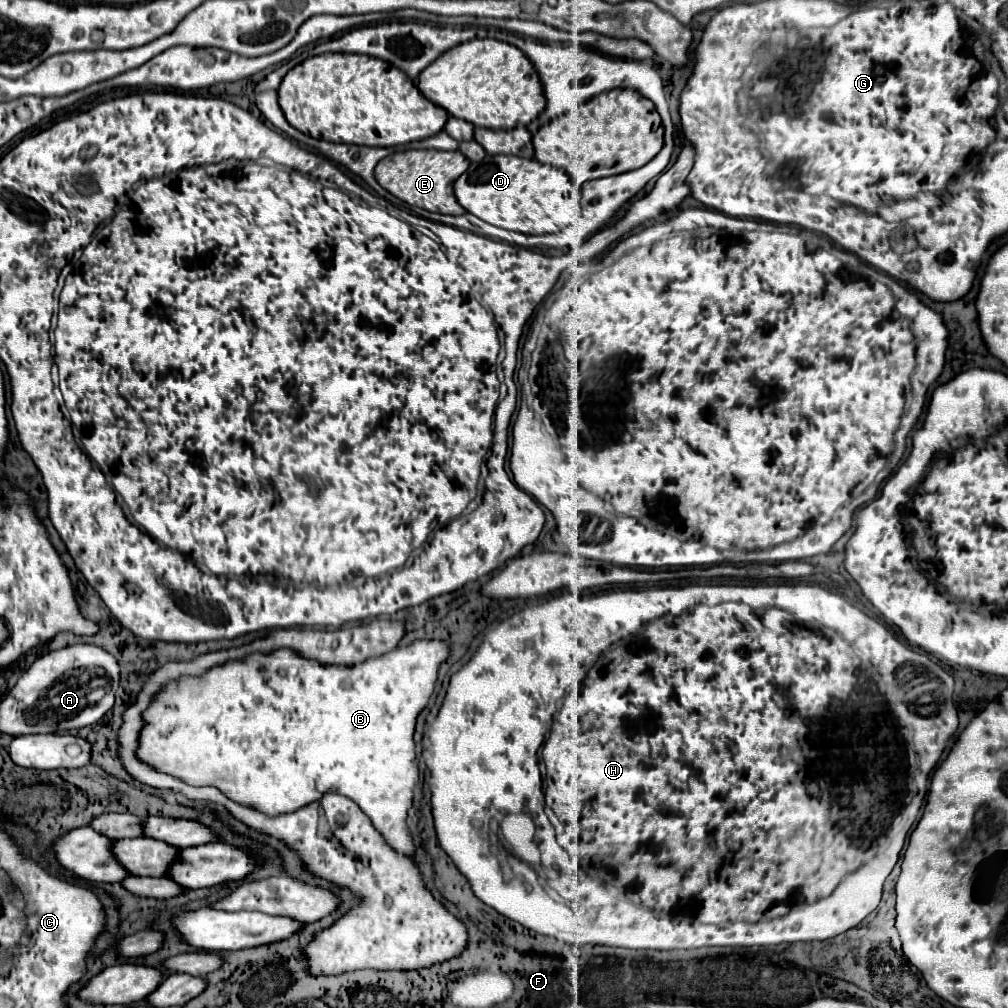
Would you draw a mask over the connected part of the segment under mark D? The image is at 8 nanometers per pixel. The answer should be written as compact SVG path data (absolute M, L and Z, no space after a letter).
M485 156L455 182L457 202L473 216L521 234L555 234L579 218L579 188L553 166L519 156Z

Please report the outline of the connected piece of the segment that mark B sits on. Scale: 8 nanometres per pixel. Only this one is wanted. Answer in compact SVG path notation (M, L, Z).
M417 640L411 646L405 648L395 648L379 658L371 658L367 662L361 662L357 666L351 668L337 668L337 666L321 666L317 662L305 660L301 656L297 656L293 650L283 648L281 652L273 652L269 656L265 654L253 654L247 656L239 662L229 662L221 668L211 668L205 676L201 678L183 678L177 684L169 684L161 696L157 694L155 700L151 702L151 706L145 712L145 728L139 736L139 758L149 762L155 770L159 772L167 772L171 776L177 776L181 780L185 780L187 784L193 786L205 786L205 784L213 784L219 790L223 790L229 798L253 806L265 814L281 814L281 812L293 812L299 810L301 806L320 800L321 793L317 790L315 782L317 778L323 778L325 782L337 782L337 792L351 798L359 808L371 818L371 822L375 824L375 828L383 834L385 840L389 840L387 844L391 848L395 848L397 852L403 854L413 854L415 852L415 844L405 828L405 818L407 818L407 810L411 806L413 800L413 788L417 784L417 764L413 762L415 758L415 746L413 746L413 730L415 730L415 720L417 714L425 708L431 692L433 692L433 684L437 678L437 668L439 664L449 656L449 646L445 642L437 642L437 640Z

